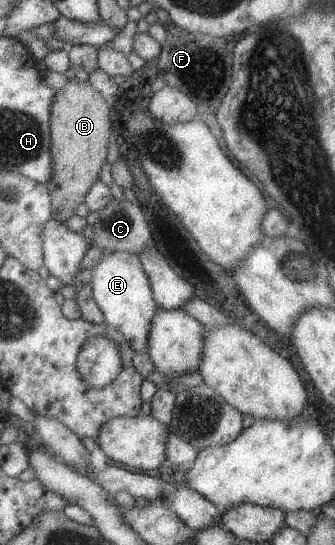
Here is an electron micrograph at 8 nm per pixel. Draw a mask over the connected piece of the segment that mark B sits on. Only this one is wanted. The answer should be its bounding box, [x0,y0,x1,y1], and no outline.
[45,75,111,223]

